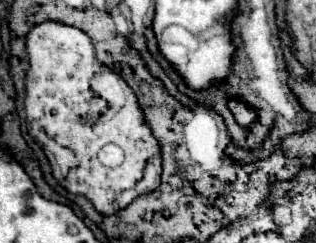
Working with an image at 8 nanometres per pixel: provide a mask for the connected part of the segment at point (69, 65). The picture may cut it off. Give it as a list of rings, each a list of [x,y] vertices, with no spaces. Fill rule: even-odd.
[[[44,21],[40,25],[34,25],[28,33],[28,57],[30,69],[26,73],[24,101],[26,121],[32,125],[38,123],[48,137],[68,147],[80,161],[78,167],[70,171],[68,183],[74,189],[68,191],[86,195],[94,203],[94,207],[104,215],[124,209],[134,197],[140,195],[140,191],[136,191],[134,185],[142,179],[144,167],[156,161],[160,171],[158,141],[144,125],[144,113],[136,103],[136,95],[126,87],[126,99],[122,107],[116,113],[106,115],[106,101],[92,95],[92,81],[96,79],[96,75],[104,73],[104,67],[96,63],[90,37],[80,29],[56,21]],[[86,115],[88,119],[82,121],[80,117]],[[106,143],[116,143],[126,153],[124,163],[116,169],[98,163],[98,151]]]

